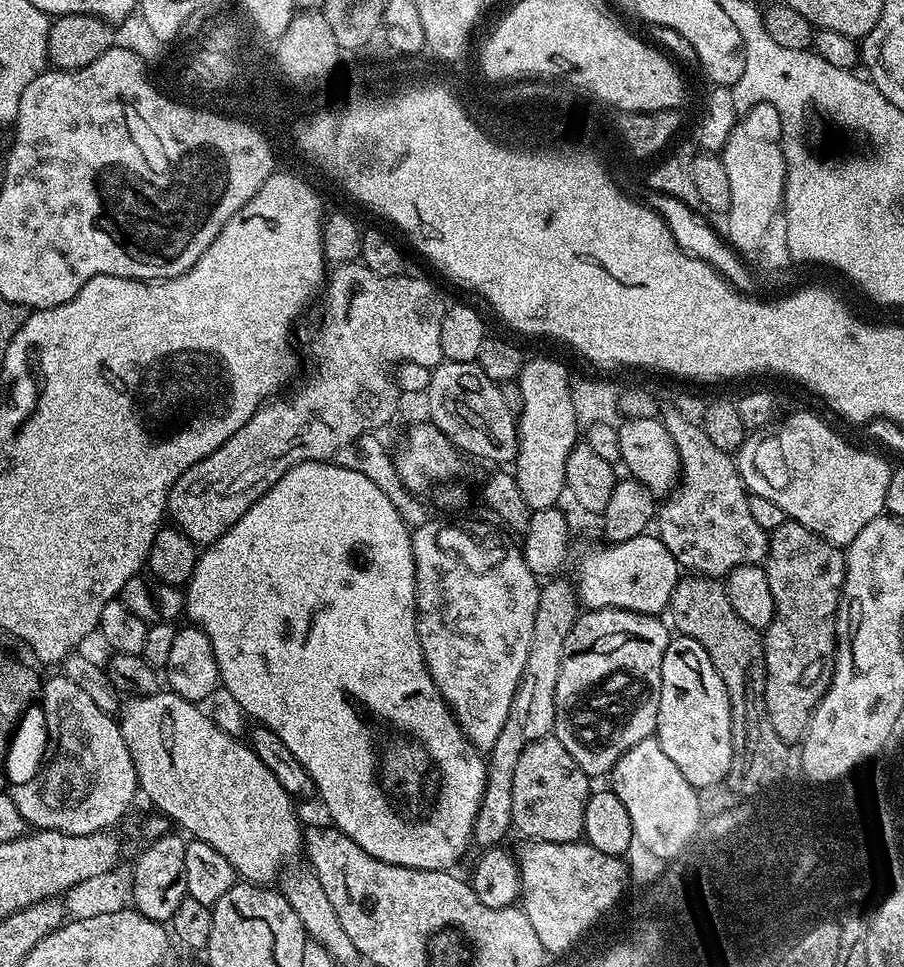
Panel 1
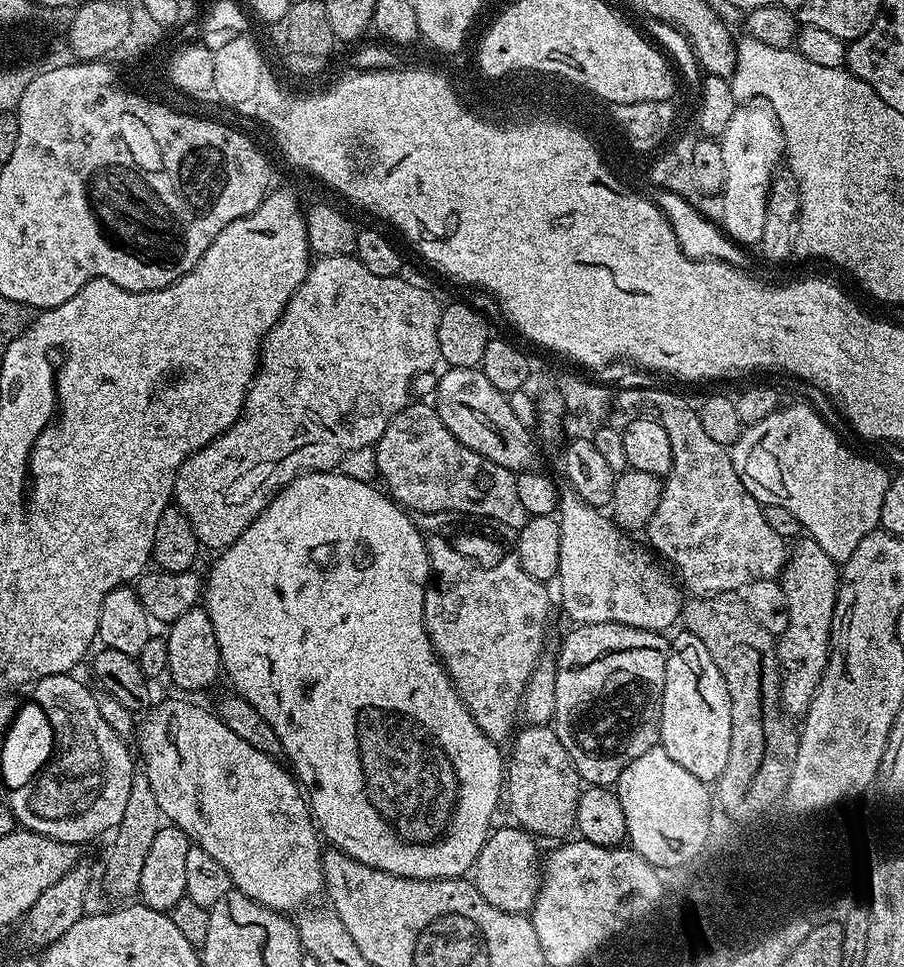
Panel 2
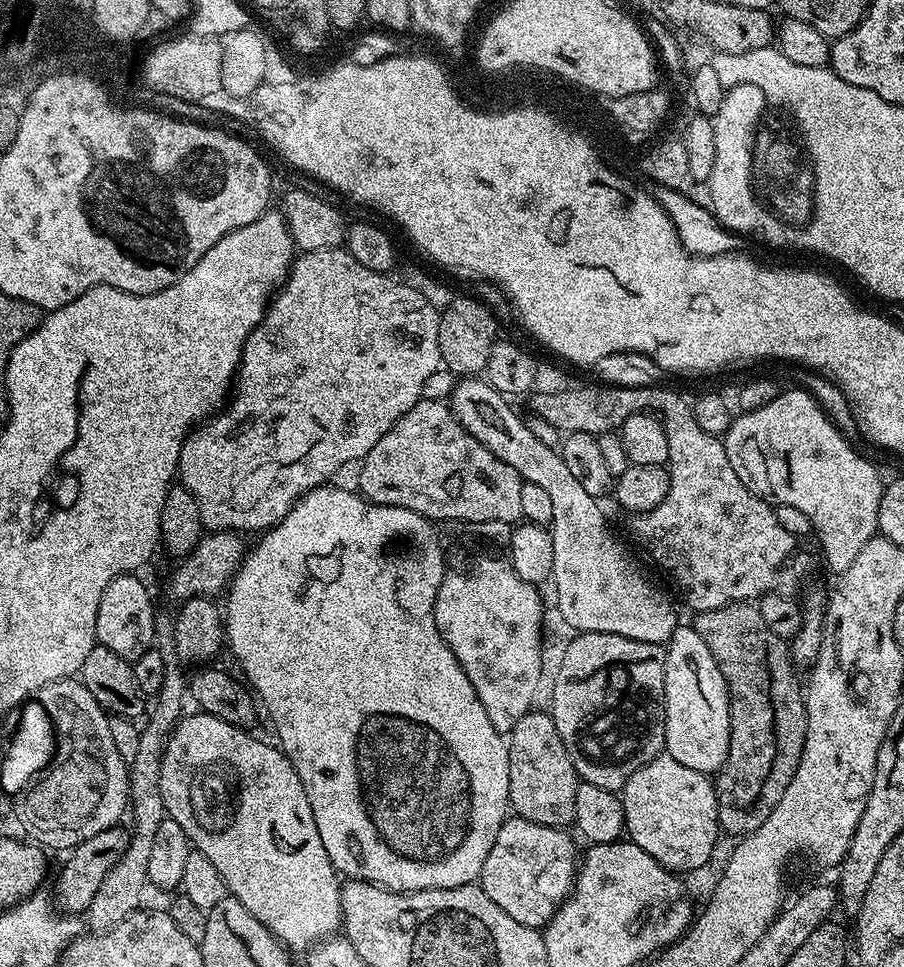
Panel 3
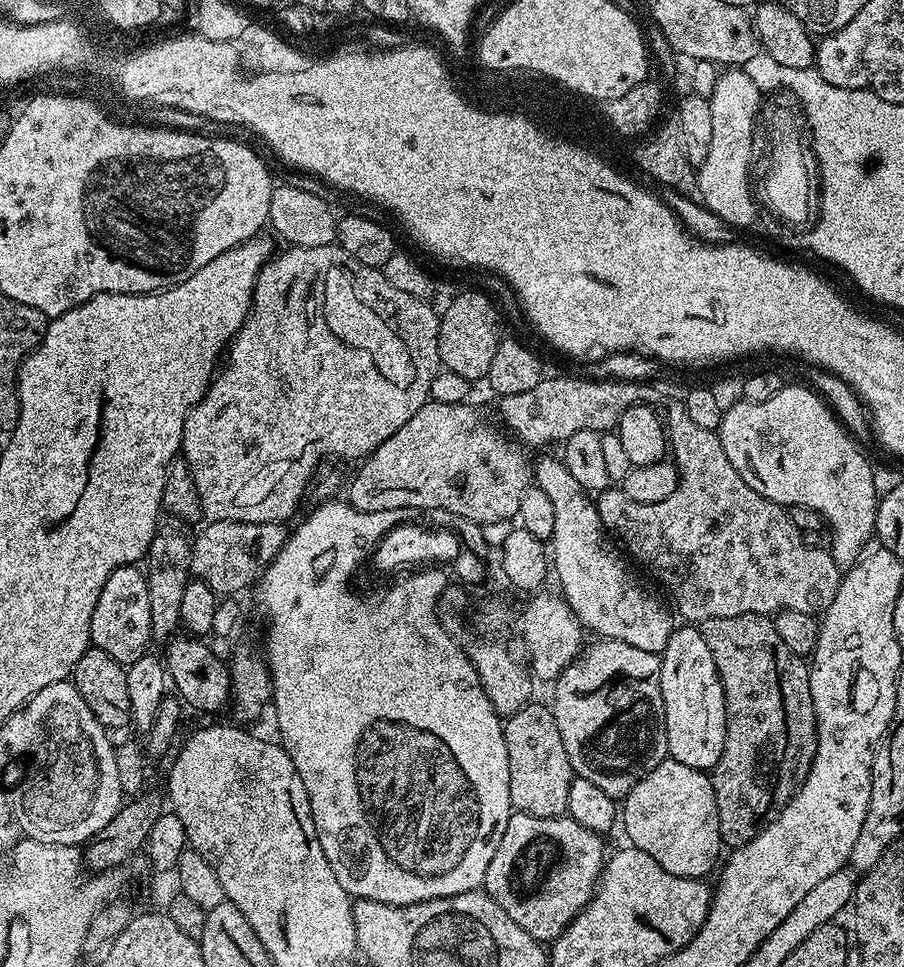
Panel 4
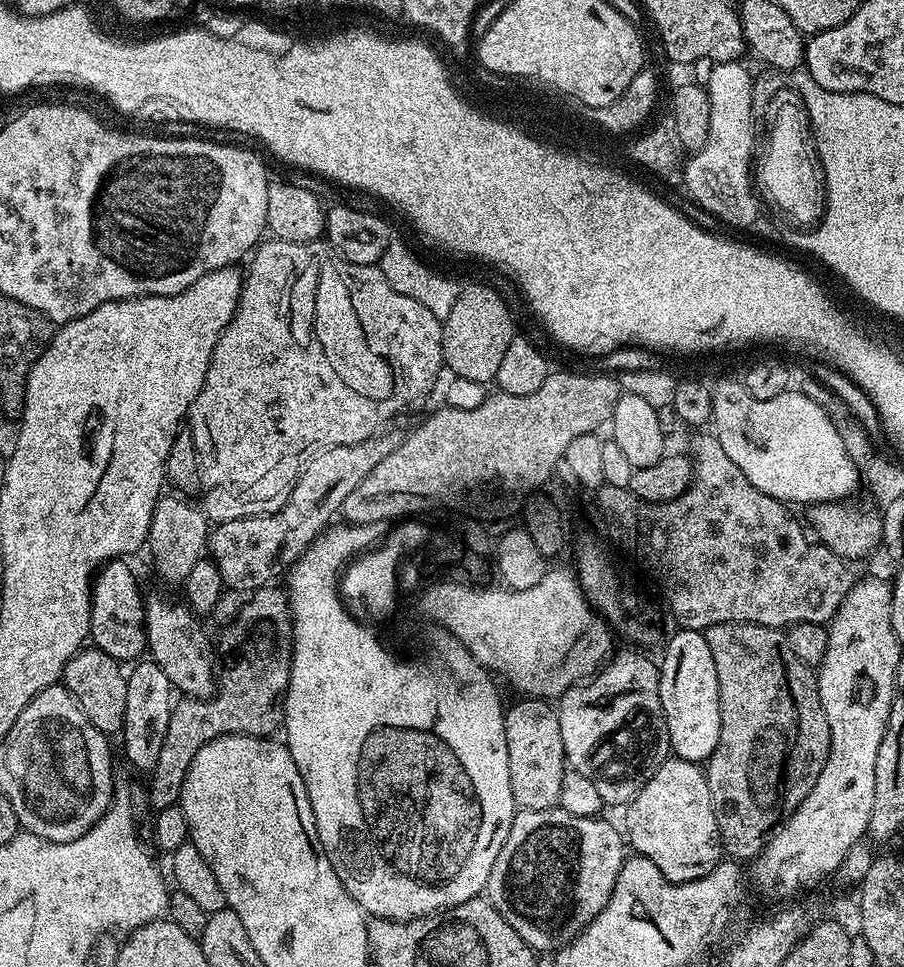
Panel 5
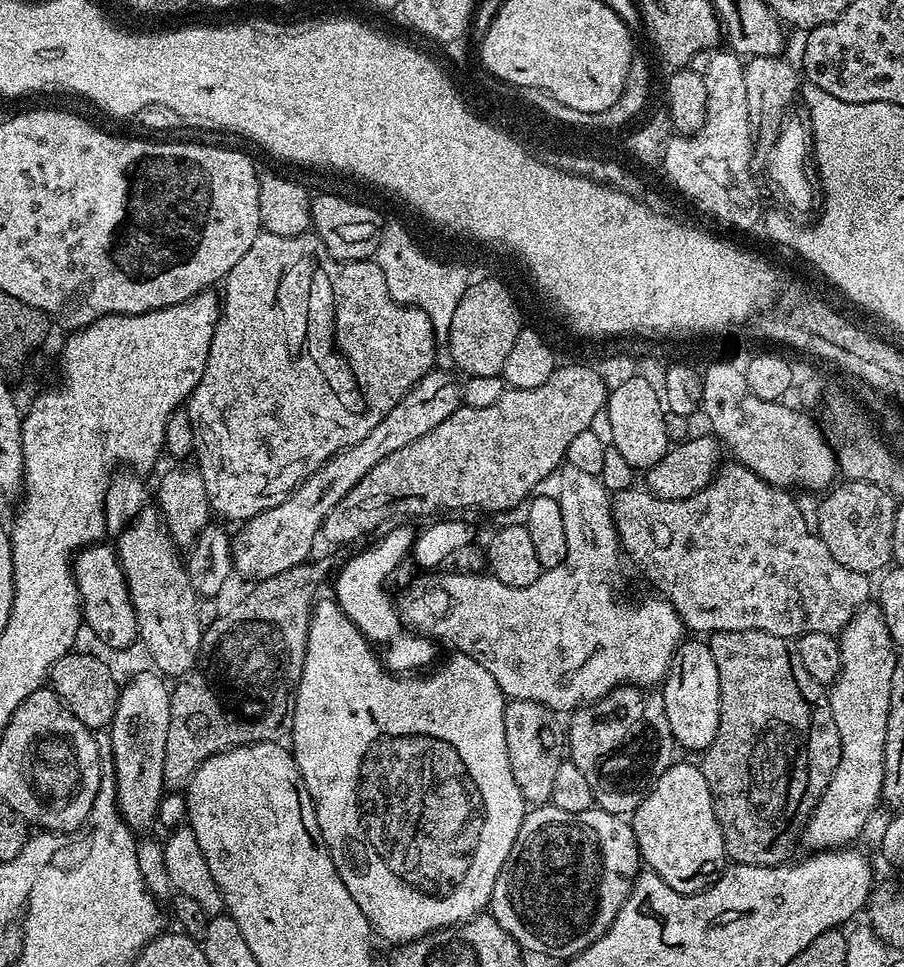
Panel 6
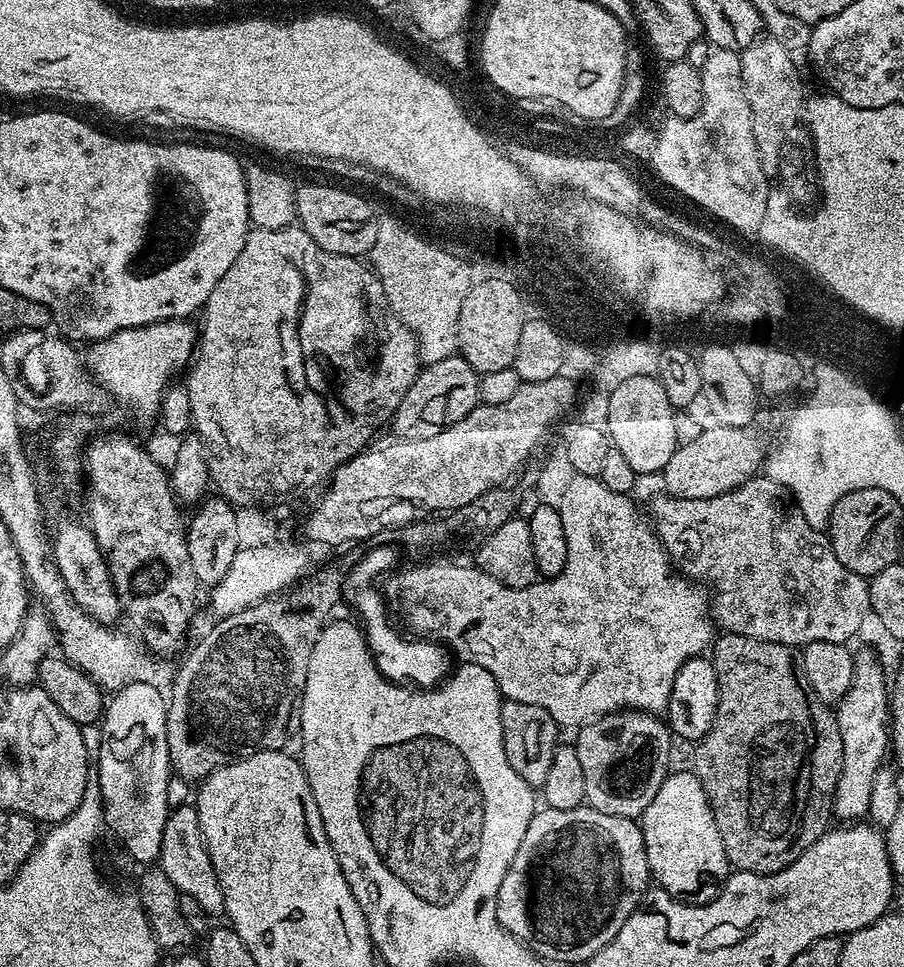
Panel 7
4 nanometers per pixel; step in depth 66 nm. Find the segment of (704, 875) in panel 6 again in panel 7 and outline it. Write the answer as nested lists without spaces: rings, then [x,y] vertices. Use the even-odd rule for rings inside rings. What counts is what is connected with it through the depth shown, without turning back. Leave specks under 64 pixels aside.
[[[685,770],[669,774],[662,786],[658,786],[654,802],[650,802],[650,806],[646,806],[646,810],[638,817],[638,823],[646,846],[648,871],[659,887],[665,888],[671,896],[682,898],[686,904],[708,904],[720,893],[720,889],[728,881],[730,865],[726,858],[722,834],[718,834],[712,807],[706,798],[706,790],[702,790],[702,782],[695,772]]]

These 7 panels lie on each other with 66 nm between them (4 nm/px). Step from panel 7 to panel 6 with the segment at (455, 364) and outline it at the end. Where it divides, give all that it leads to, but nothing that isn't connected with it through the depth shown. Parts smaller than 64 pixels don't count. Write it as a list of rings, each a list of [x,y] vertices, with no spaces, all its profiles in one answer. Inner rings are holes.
[[[439,370],[425,374],[397,402],[394,410],[390,410],[390,414],[386,414],[386,418],[382,418],[382,422],[378,422],[378,426],[374,426],[374,430],[370,430],[370,434],[366,434],[366,438],[362,438],[362,442],[344,449],[343,452],[335,452],[322,467],[310,473],[281,504],[265,512],[259,512],[241,527],[244,529],[237,536],[235,533],[230,544],[235,575],[237,577],[253,576],[252,580],[257,582],[268,579],[272,575],[282,574],[291,567],[305,563],[313,555],[311,552],[312,547],[316,544],[316,536],[318,540],[324,527],[324,519],[328,517],[330,510],[334,510],[334,506],[338,506],[338,502],[342,498],[346,498],[346,494],[350,494],[350,490],[354,490],[354,486],[358,486],[358,482],[362,482],[362,478],[368,471],[374,466],[378,466],[378,462],[382,462],[382,458],[394,454],[394,450],[402,450],[402,446],[410,446],[410,442],[418,442],[418,438],[422,438],[422,434],[430,434],[430,430],[434,430],[434,426],[442,426],[442,422],[446,422],[446,418],[450,418],[450,414],[457,412],[461,406],[462,384],[459,379],[456,381],[450,373],[439,372]]]

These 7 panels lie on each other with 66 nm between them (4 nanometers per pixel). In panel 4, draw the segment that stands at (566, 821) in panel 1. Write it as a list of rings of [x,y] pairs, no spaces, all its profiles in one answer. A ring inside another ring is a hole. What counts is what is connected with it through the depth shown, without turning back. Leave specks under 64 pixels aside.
[[[530,702],[513,716],[503,721],[506,754],[510,762],[510,802],[517,812],[534,814],[534,818],[558,818],[568,811],[570,782],[574,775],[566,746],[562,746],[562,734],[558,734],[558,722],[547,703]]]

